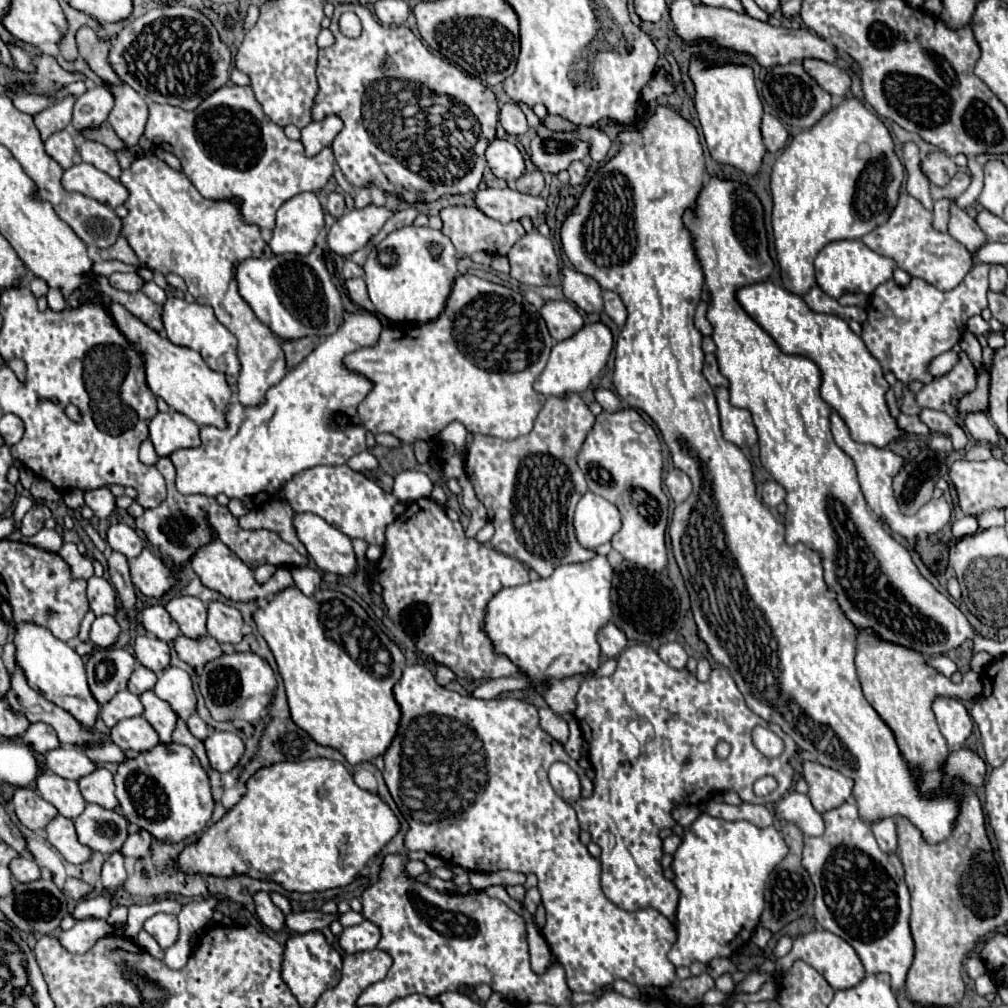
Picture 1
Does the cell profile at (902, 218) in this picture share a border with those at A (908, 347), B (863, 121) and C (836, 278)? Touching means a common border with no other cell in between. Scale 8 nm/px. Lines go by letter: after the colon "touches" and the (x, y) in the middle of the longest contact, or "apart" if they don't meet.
A: touches (940, 289)
B: touches (884, 221)
C: touches (877, 252)

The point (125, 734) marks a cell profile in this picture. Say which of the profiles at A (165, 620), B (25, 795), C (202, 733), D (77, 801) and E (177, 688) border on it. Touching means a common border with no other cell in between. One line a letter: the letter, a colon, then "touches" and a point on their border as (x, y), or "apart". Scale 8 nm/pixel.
A: apart
B: apart
C: apart
D: apart
E: apart

